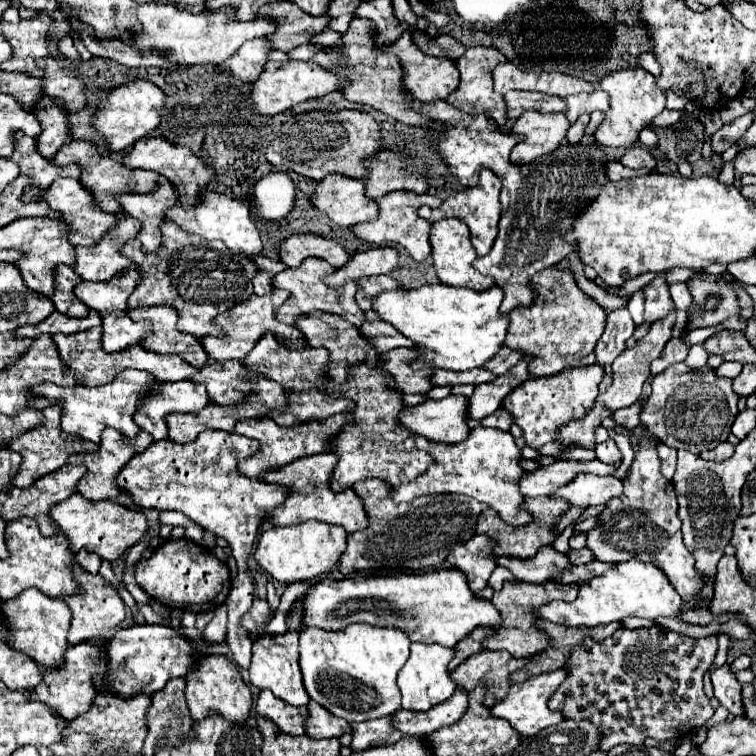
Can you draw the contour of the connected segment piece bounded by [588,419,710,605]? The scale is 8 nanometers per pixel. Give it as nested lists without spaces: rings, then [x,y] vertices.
[[[606,419],[606,429],[616,429],[624,435],[636,435],[640,439],[640,451],[634,457],[628,479],[624,479],[624,493],[606,503],[606,509],[600,513],[600,523],[592,531],[588,531],[588,547],[594,551],[598,561],[608,563],[624,563],[630,559],[648,561],[668,575],[680,597],[696,605],[704,605],[708,599],[704,597],[704,589],[708,587],[708,575],[702,575],[694,569],[694,555],[682,543],[680,519],[678,519],[678,501],[674,485],[662,477],[660,459],[656,455],[656,441],[644,437],[646,429],[640,425],[634,431],[624,425]]]

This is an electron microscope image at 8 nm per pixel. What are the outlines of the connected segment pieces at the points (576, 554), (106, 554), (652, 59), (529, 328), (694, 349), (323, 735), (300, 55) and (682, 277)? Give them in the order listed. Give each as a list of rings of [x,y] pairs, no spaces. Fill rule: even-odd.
[[[584,547],[584,549],[580,549],[580,551],[572,549],[572,551],[568,553],[568,559],[570,559],[574,565],[586,565],[586,563],[592,563],[592,561],[594,561],[594,555],[590,555],[588,547]]]
[[[74,493],[72,497],[54,505],[50,515],[58,523],[58,527],[68,535],[72,551],[86,547],[88,551],[100,555],[106,561],[116,561],[118,557],[122,557],[130,547],[140,543],[140,539],[148,531],[148,519],[140,509],[130,509],[130,507],[118,505],[114,501],[96,501],[94,503],[86,497],[82,497],[80,493]]]
[[[654,53],[640,55],[640,65],[642,65],[642,69],[650,71],[654,77],[660,77],[660,61],[658,61],[658,57]]]
[[[556,265],[542,269],[536,275],[534,285],[538,289],[536,303],[518,307],[510,313],[506,345],[534,357],[528,365],[530,375],[548,377],[570,367],[570,361],[580,361],[594,351],[606,325],[606,311],[578,289],[570,271],[558,271]]]
[[[702,343],[692,345],[692,347],[690,347],[690,353],[688,353],[688,357],[686,357],[686,365],[688,365],[690,369],[702,369],[702,367],[706,365],[706,361],[708,361],[708,351],[704,349],[704,345],[702,345]]]
[[[310,701],[308,703],[308,735],[314,739],[330,739],[330,737],[342,737],[344,733],[352,733],[352,725],[346,719],[338,719],[336,715],[330,715],[324,707]]]
[[[306,43],[306,45],[300,45],[300,47],[292,49],[288,55],[290,55],[290,59],[304,59],[304,61],[310,61],[318,51],[322,51],[322,45]]]
[[[672,269],[672,271],[664,271],[662,277],[666,277],[668,283],[674,283],[674,281],[686,281],[688,277],[692,277],[694,273],[704,271],[704,269]]]

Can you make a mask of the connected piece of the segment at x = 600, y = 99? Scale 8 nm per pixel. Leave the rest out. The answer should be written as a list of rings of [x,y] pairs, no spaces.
[[[594,89],[592,93],[576,93],[566,97],[566,117],[570,123],[574,123],[582,113],[592,113],[592,111],[606,111],[606,107],[610,105],[610,97],[604,91]]]

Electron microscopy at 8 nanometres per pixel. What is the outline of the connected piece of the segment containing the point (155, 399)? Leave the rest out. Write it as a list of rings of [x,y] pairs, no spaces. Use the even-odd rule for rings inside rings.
[[[166,383],[162,389],[154,391],[154,395],[150,393],[142,399],[142,405],[134,413],[134,421],[142,427],[142,431],[150,433],[154,441],[160,441],[168,439],[166,415],[202,411],[206,405],[210,405],[210,397],[202,383]]]

